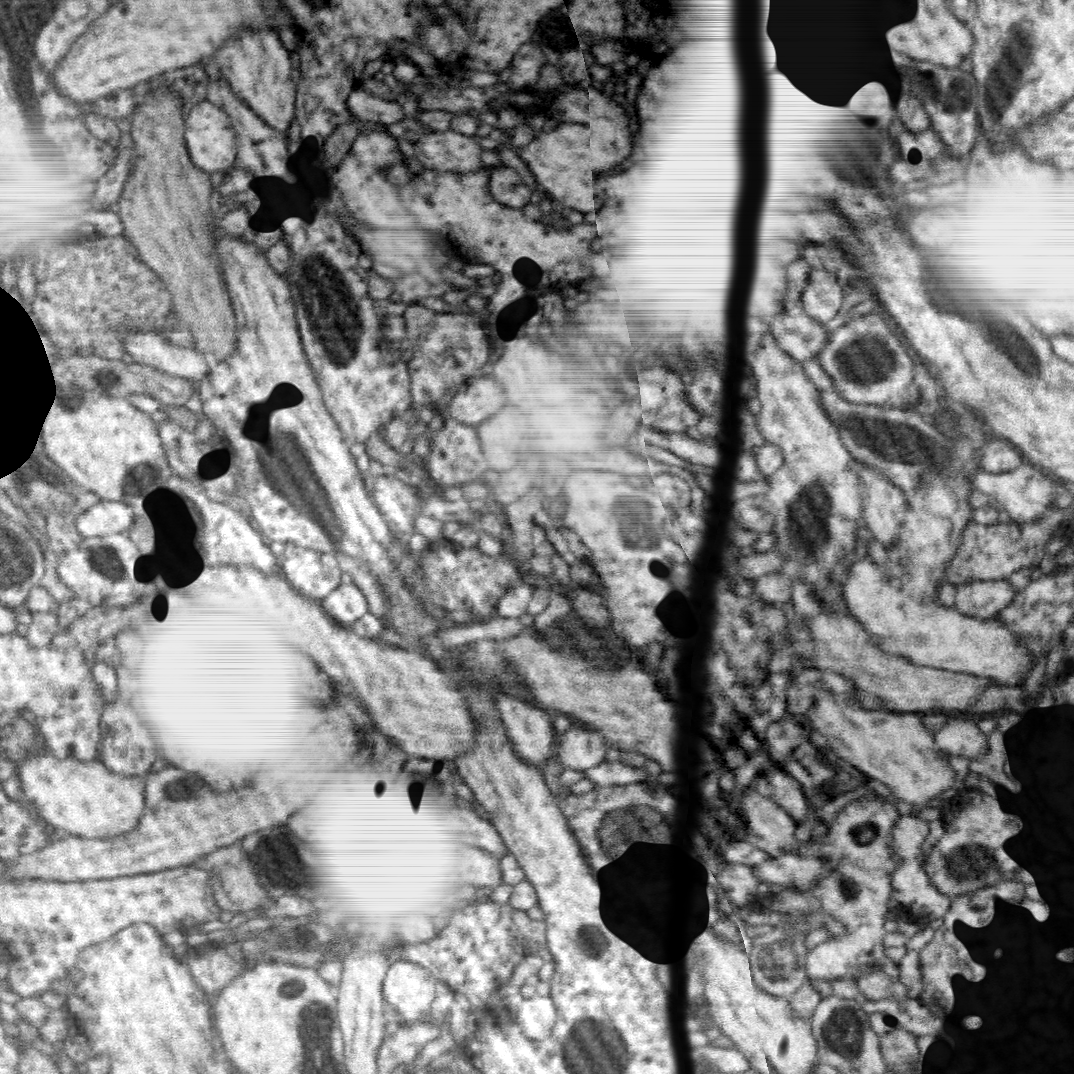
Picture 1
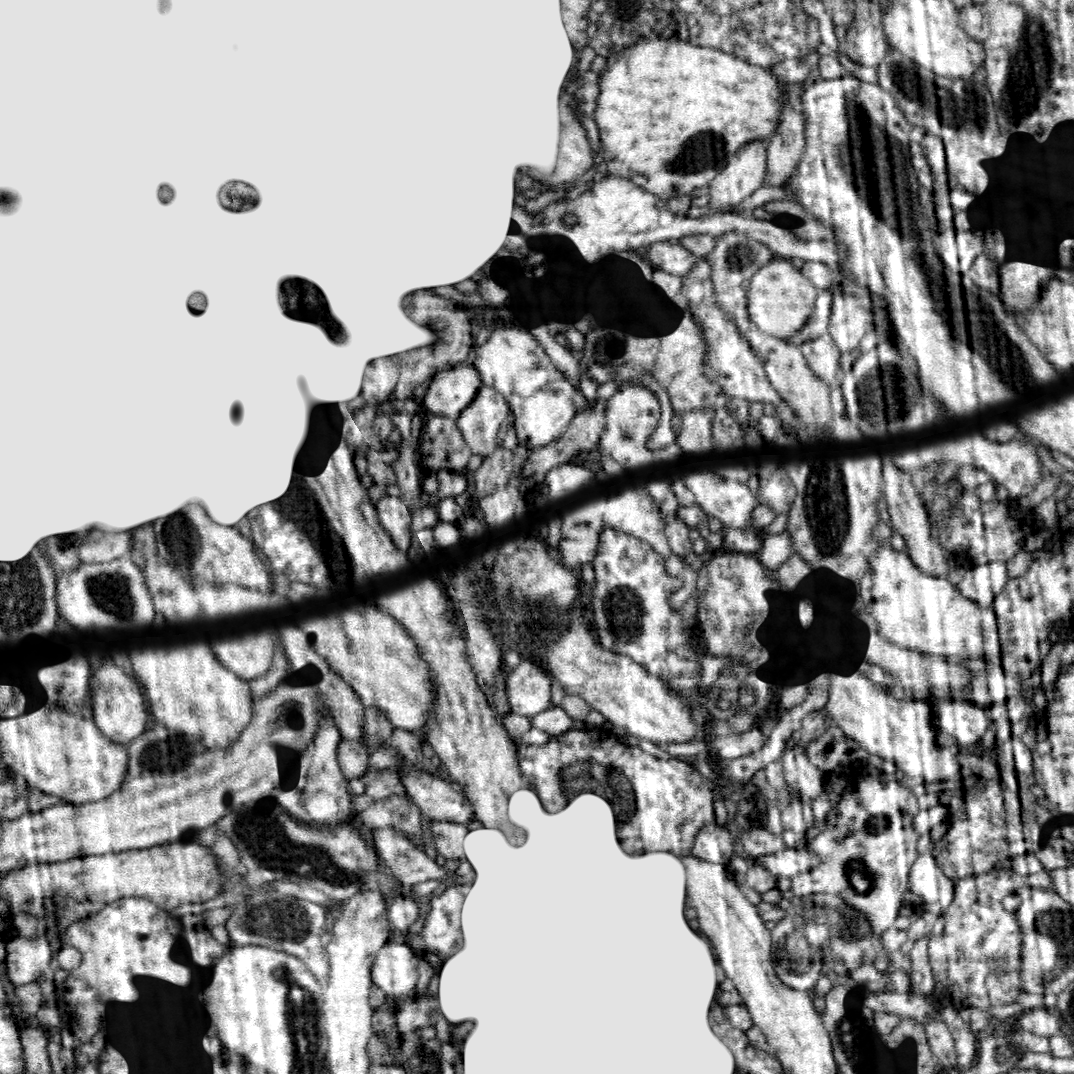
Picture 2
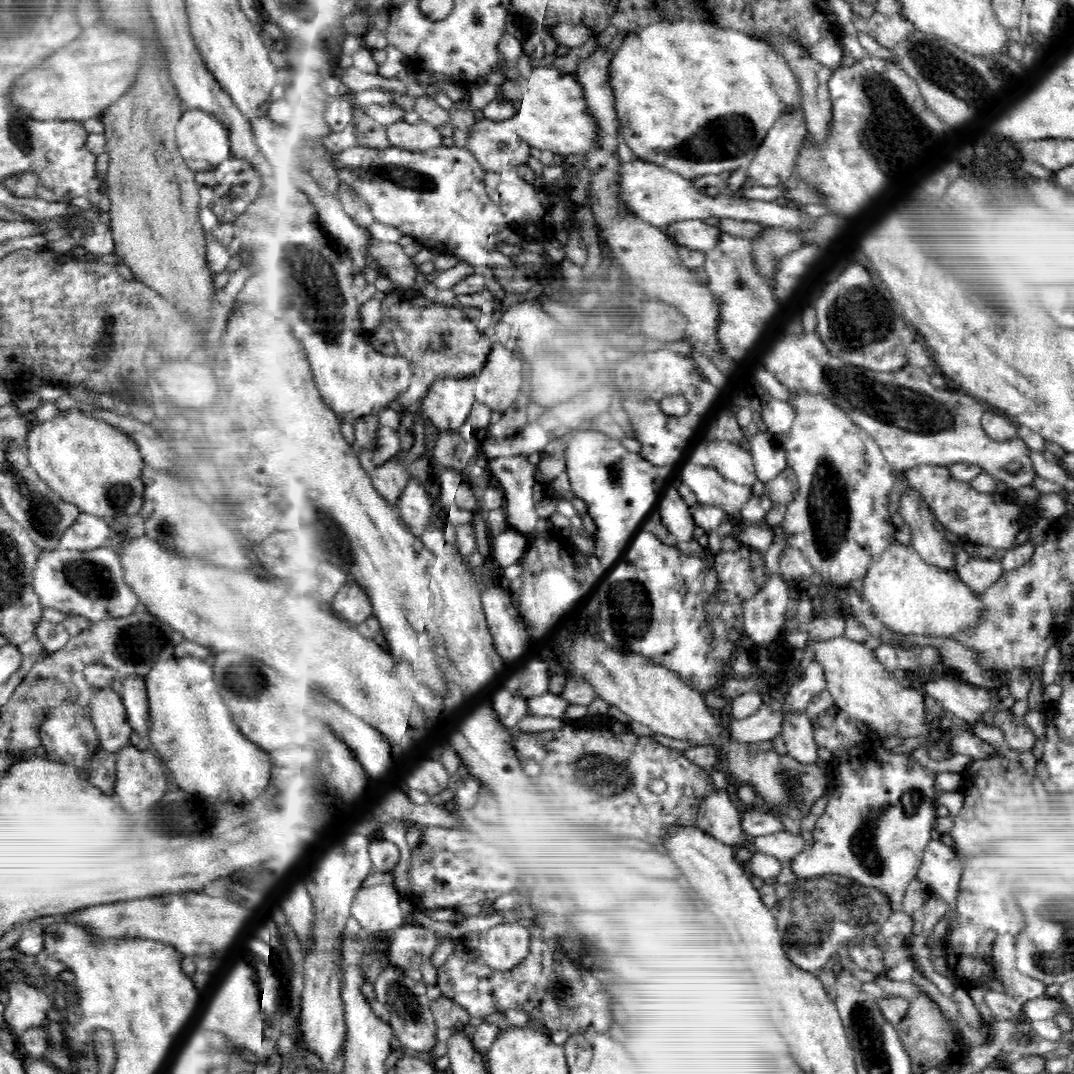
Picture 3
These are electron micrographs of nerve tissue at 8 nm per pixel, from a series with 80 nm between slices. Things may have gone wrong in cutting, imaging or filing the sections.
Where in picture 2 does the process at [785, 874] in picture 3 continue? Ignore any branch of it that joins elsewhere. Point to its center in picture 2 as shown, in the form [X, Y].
[788, 863]

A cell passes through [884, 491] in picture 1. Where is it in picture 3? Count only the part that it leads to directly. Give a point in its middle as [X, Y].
[929, 538]

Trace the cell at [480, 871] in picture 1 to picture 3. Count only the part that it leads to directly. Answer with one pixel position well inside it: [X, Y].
[426, 775]

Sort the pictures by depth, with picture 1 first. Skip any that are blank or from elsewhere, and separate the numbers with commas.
1, 2, 3

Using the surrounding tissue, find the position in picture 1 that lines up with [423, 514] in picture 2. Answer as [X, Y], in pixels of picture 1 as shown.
[438, 518]

